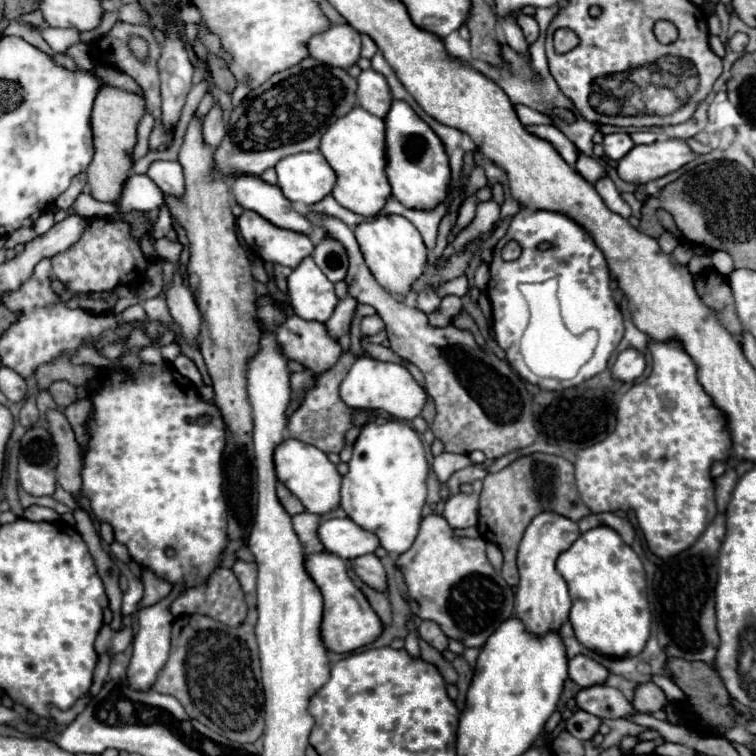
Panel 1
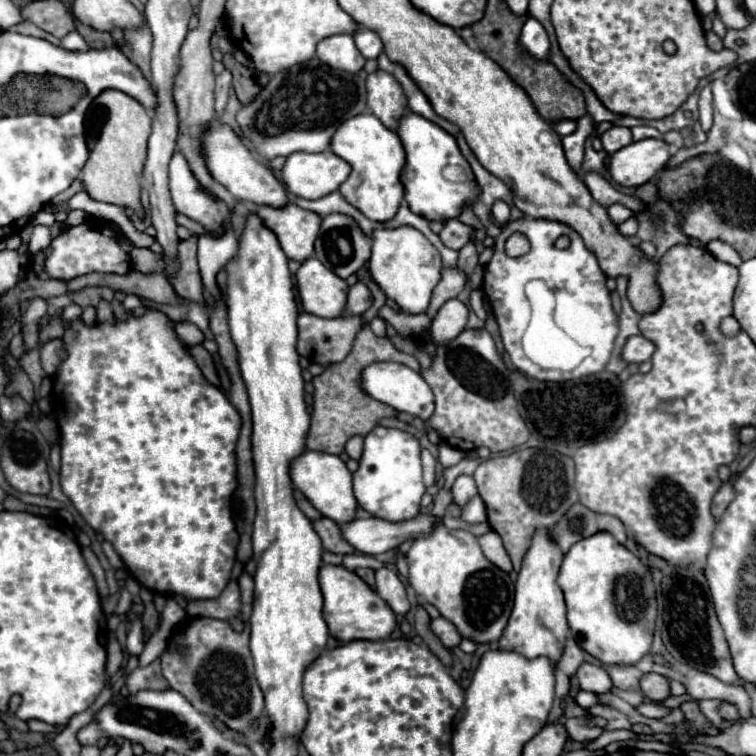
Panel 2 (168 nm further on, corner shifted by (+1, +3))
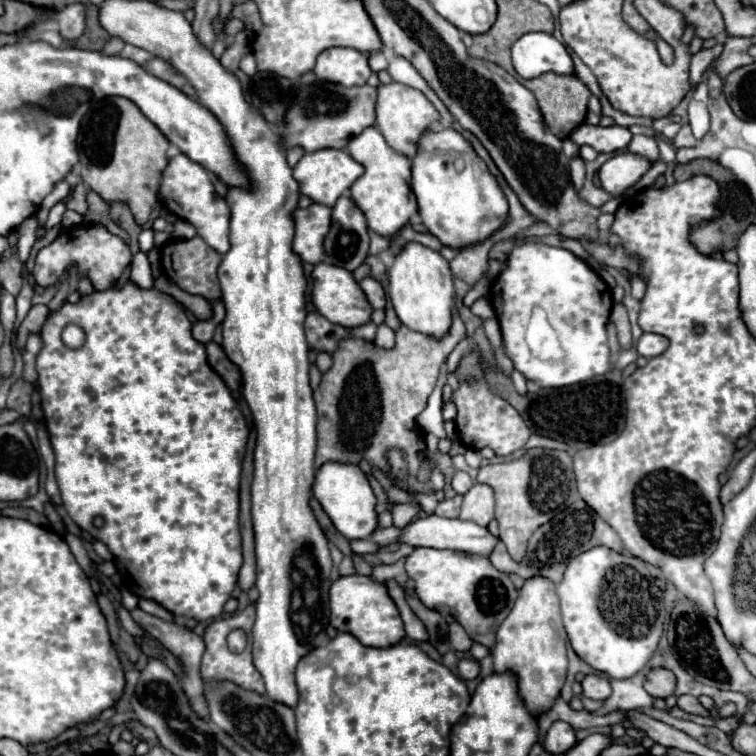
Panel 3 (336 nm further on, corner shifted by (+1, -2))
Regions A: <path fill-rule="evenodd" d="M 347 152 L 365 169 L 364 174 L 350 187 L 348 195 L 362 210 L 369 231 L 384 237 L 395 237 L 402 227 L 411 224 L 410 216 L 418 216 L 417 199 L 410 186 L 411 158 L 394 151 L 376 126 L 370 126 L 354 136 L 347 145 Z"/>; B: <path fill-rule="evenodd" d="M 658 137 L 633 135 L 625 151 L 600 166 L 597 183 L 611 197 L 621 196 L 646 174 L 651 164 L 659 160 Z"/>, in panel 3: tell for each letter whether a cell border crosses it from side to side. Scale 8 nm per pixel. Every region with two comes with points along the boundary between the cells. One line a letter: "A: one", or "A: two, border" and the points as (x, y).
A: one
B: two, border (626, 150), (642, 155), (651, 163)

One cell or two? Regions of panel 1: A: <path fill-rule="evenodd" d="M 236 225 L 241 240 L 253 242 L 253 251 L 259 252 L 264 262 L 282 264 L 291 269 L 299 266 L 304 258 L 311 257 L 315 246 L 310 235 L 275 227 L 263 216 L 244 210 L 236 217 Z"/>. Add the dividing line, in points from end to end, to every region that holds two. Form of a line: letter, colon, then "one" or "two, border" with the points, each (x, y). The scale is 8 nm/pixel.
A: one

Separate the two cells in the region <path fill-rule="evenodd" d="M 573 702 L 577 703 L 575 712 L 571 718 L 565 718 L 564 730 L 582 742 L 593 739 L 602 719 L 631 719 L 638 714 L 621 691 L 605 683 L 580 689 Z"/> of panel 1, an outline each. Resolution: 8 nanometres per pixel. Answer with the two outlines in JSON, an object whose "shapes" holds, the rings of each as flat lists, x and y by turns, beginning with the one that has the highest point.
{"shapes":[[[596,684,582,688,574,698,575,708,585,710,599,719,631,719,638,714,633,703,623,697,617,688]],[[578,708,573,709,573,716,565,718,565,729,582,742,592,740,598,733,602,719]]]}

